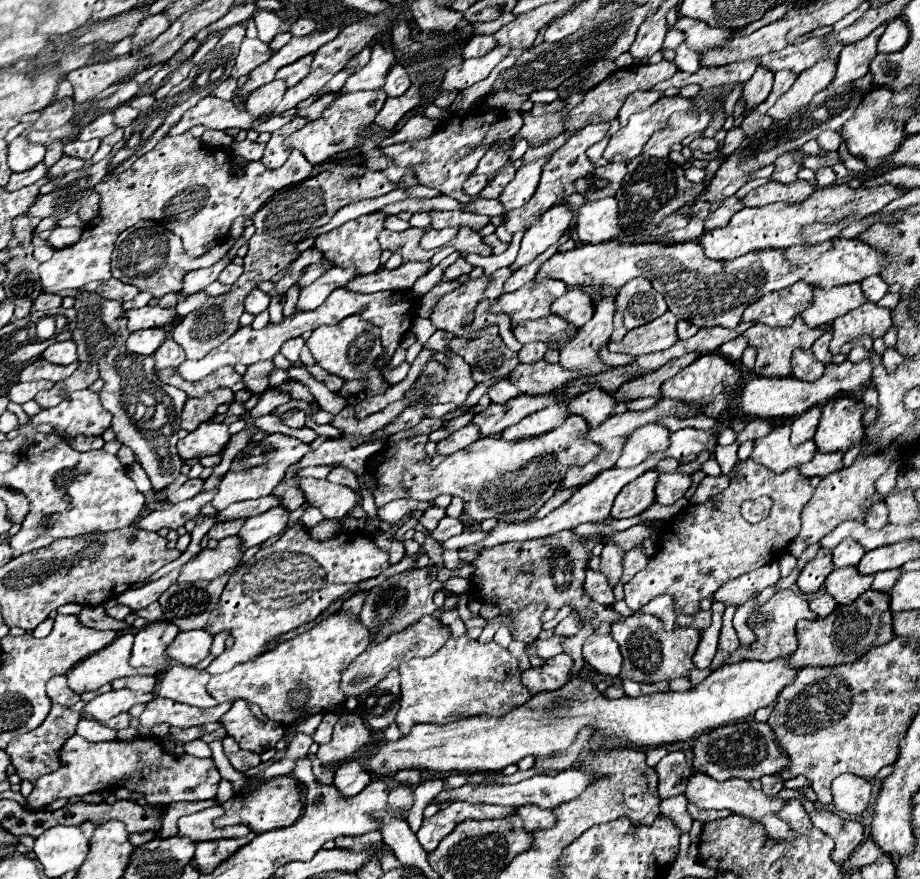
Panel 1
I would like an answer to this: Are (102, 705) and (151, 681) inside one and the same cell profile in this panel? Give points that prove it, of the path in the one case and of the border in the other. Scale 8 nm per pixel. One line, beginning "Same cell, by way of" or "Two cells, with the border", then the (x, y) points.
Two cells, with the border (112, 689), (129, 689), (132, 691), (139, 691), (144, 693), (157, 692)

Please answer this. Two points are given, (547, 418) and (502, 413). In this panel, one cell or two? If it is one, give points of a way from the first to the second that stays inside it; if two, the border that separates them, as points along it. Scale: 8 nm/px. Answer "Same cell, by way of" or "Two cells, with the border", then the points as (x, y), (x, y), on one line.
Two cells, with the border (500, 436), (505, 428), (518, 424), (525, 416), (530, 416), (533, 412), (538, 412), (562, 400)

